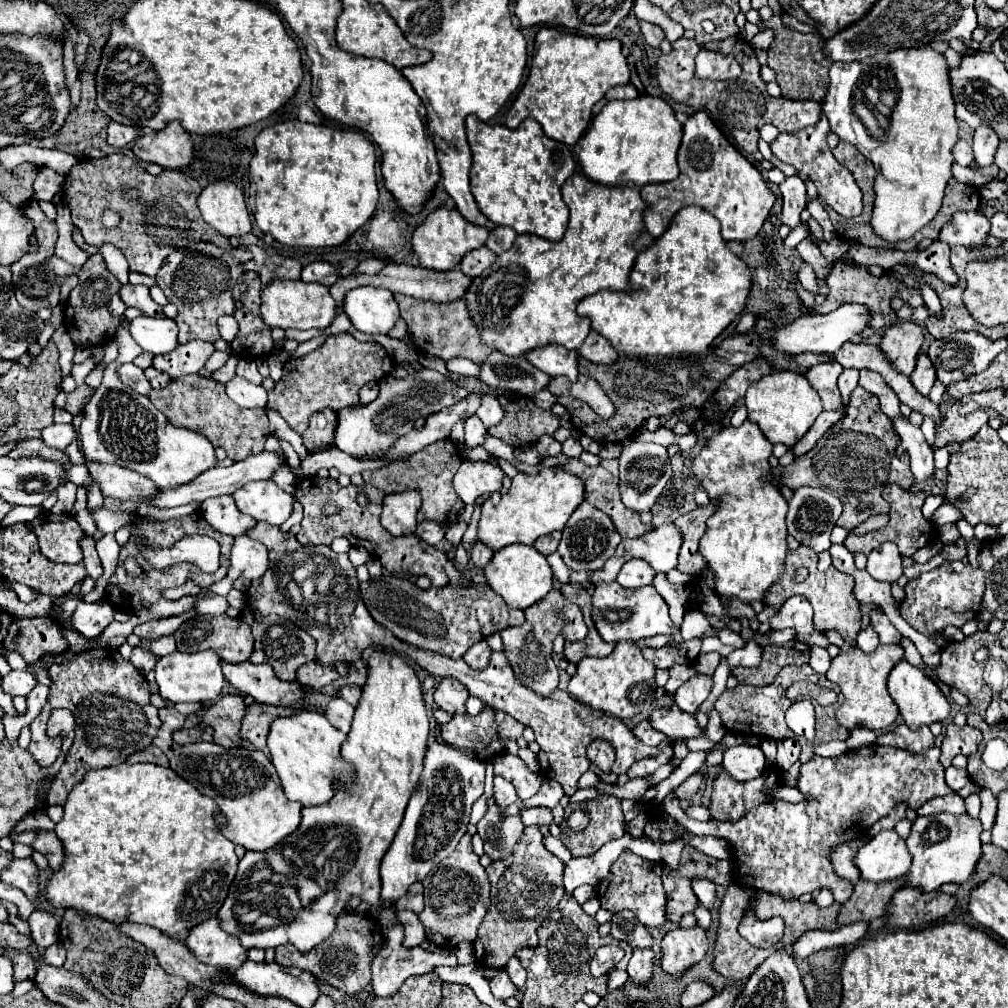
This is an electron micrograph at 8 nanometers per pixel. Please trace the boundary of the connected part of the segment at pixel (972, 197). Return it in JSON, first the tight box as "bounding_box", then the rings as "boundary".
{"bounding_box":[921,179,981,241],"boundary":[[[949,179],[941,209],[939,209],[937,217],[925,229],[921,229],[921,235],[935,241],[939,237],[941,227],[951,219],[953,213],[957,213],[957,211],[973,211],[979,205],[981,205],[981,197],[979,197],[977,187],[973,187],[973,185],[967,187],[967,185],[957,183],[955,179]]]}

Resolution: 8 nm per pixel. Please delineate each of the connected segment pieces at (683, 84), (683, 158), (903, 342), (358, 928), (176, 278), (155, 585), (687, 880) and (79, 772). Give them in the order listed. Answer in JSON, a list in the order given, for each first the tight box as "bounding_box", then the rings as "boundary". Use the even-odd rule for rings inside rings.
[{"bounding_box":[657,37,821,153],"boundary":[[[681,37],[671,47],[673,49],[669,55],[661,55],[657,59],[657,81],[663,93],[667,93],[677,103],[705,109],[713,117],[713,121],[723,123],[729,129],[735,143],[747,153],[757,151],[757,139],[759,139],[757,127],[763,127],[765,123],[775,125],[779,131],[795,133],[801,127],[815,125],[821,117],[821,105],[817,101],[789,101],[783,97],[775,99],[767,95],[765,83],[759,77],[759,61],[755,57],[755,49],[741,37],[705,45],[707,49],[729,53],[737,59],[737,63],[741,63],[743,73],[733,81],[703,81],[695,77],[695,55],[701,51],[701,45],[697,45],[693,39]]]},{"bounding_box":[641,111,775,241],"boundary":[[[705,111],[691,115],[683,131],[679,147],[679,177],[669,183],[641,187],[641,197],[649,203],[649,209],[645,211],[647,231],[653,237],[661,237],[679,209],[699,205],[721,221],[721,235],[725,241],[753,239],[775,203],[775,193],[767,187],[761,173],[723,137]]]},{"bounding_box":[879,321,923,375],"boundary":[[[903,321],[903,323],[895,323],[891,325],[885,335],[881,337],[879,349],[885,355],[885,359],[889,363],[893,363],[893,367],[903,373],[903,375],[911,375],[915,369],[915,359],[917,353],[923,345],[923,329],[915,323]]]},{"bounding_box":[275,911,383,995],"boundary":[[[343,911],[337,917],[337,927],[333,931],[333,935],[329,935],[329,939],[325,939],[325,943],[319,943],[309,953],[297,951],[291,943],[281,945],[281,947],[275,949],[275,961],[279,965],[305,969],[315,979],[319,979],[321,985],[329,985],[329,987],[335,987],[335,989],[347,993],[347,995],[355,995],[355,993],[363,991],[371,983],[369,963],[371,963],[373,955],[379,951],[381,941],[383,941],[381,929],[379,929],[379,923],[375,919],[371,921],[363,913]]]},{"bounding_box":[155,249,301,343],"boundary":[[[187,249],[173,251],[165,259],[165,263],[163,263],[163,267],[161,267],[161,271],[157,273],[155,279],[157,279],[157,285],[161,287],[161,291],[165,293],[167,301],[177,305],[177,309],[179,309],[179,313],[175,317],[175,323],[179,327],[179,335],[177,335],[179,343],[187,343],[191,339],[215,343],[219,339],[217,319],[221,315],[233,315],[233,311],[231,311],[231,303],[233,303],[231,289],[235,287],[239,275],[243,275],[245,271],[259,273],[261,287],[265,287],[265,285],[269,285],[271,281],[277,281],[277,279],[291,279],[291,281],[299,279],[301,277],[301,263],[297,259],[277,259],[275,261],[275,273],[273,273],[265,265],[257,265],[253,261],[249,261],[249,263],[237,261],[237,267],[231,267],[221,257],[209,257],[209,255],[187,251]]]},{"bounding_box":[107,511,233,611],"boundary":[[[195,511],[193,515],[181,517],[181,529],[203,529],[203,535],[217,539],[217,543],[221,545],[221,567],[219,567],[215,573],[203,573],[201,569],[197,569],[195,565],[189,565],[189,563],[175,564],[171,566],[169,571],[157,571],[151,568],[151,566],[137,554],[139,553],[138,550],[143,546],[143,543],[149,545],[147,537],[143,535],[142,540],[137,540],[137,537],[130,537],[129,541],[120,547],[117,571],[115,571],[115,575],[111,577],[111,581],[109,581],[109,585],[107,585],[107,599],[111,599],[111,601],[113,601],[117,607],[121,607],[121,609],[139,611],[139,609],[149,609],[153,603],[157,603],[157,601],[161,599],[161,595],[159,595],[159,589],[161,589],[161,587],[179,587],[179,585],[183,585],[185,581],[195,581],[199,587],[209,587],[211,583],[221,581],[221,579],[227,575],[227,571],[229,571],[229,553],[231,553],[231,547],[233,547],[233,537],[221,535],[221,533],[217,533],[213,527],[209,527],[209,523],[205,521],[205,517],[203,517],[199,511]],[[126,557],[135,557],[137,562],[143,567],[143,573],[141,573],[139,577],[133,577],[133,575],[129,575],[129,573],[125,571],[123,564]]]},{"bounding_box":[663,861,707,923],"boundary":[[[695,861],[681,863],[679,869],[663,867],[663,889],[667,893],[667,915],[671,923],[679,923],[683,913],[691,913],[697,897],[691,889],[693,877],[707,877],[707,867]]]},{"bounding_box":[31,647,161,805],"boundary":[[[113,647],[83,651],[67,665],[53,665],[49,675],[49,697],[39,717],[31,721],[31,733],[45,731],[47,719],[55,707],[69,709],[77,719],[75,741],[47,795],[49,805],[65,805],[69,791],[83,779],[85,771],[119,765],[131,753],[149,747],[151,739],[161,727],[161,719],[157,715],[157,707],[153,707],[149,701],[145,679],[141,679],[131,663],[123,659]],[[113,697],[123,701],[113,701]]]}]

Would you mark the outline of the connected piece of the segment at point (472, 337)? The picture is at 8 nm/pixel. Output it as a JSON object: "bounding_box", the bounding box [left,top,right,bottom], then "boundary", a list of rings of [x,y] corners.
{"bounding_box":[399,297,493,363],"boundary":[[[399,297],[399,311],[401,317],[407,321],[407,329],[413,335],[415,345],[429,355],[441,357],[449,361],[453,357],[465,357],[473,363],[483,363],[485,357],[493,351],[493,347],[485,347],[481,343],[477,325],[469,319],[469,309],[465,299],[451,301],[451,303],[433,303],[433,301],[417,301],[413,297]]]}

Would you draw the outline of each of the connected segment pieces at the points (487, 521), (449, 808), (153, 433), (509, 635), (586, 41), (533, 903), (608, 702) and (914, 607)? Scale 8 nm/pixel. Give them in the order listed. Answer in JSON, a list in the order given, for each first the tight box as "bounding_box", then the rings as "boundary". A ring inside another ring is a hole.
[{"bounding_box":[477,469,583,549],"boundary":[[[541,469],[535,475],[517,473],[509,491],[497,503],[485,499],[477,539],[487,543],[491,549],[501,549],[511,543],[533,545],[541,535],[563,531],[571,513],[583,503],[583,491],[583,481],[565,469]]]},{"bounding_box":[381,743,485,901],"boundary":[[[431,743],[425,751],[425,763],[419,785],[407,805],[403,823],[381,861],[381,899],[395,901],[403,897],[411,883],[425,875],[453,853],[459,839],[467,833],[473,803],[483,795],[485,763],[469,757],[447,743]]]},{"bounding_box":[79,361,215,487],"boundary":[[[113,361],[101,385],[95,389],[91,401],[83,409],[83,423],[79,427],[83,455],[101,463],[117,463],[143,477],[149,477],[157,487],[177,487],[193,481],[203,471],[215,467],[215,449],[207,437],[173,427],[167,417],[153,407],[145,397],[123,385],[115,373],[119,361]]]},{"bounding_box":[501,591,587,695],"boundary":[[[549,591],[549,595],[545,595],[545,599],[541,599],[539,603],[535,603],[533,607],[527,607],[525,611],[525,623],[511,627],[511,629],[503,629],[501,637],[505,643],[505,655],[515,671],[515,677],[521,679],[521,683],[529,689],[533,689],[535,693],[541,695],[551,695],[553,689],[557,689],[559,683],[559,669],[553,661],[553,641],[557,635],[571,635],[571,629],[587,629],[581,609],[573,603],[569,603],[559,591]],[[559,609],[563,611],[565,617],[569,617],[567,623],[559,621],[553,611]]]},{"bounding_box":[505,27,629,145],"boundary":[[[543,27],[535,37],[535,55],[527,81],[507,111],[505,125],[515,129],[521,121],[533,117],[541,123],[549,139],[575,145],[591,121],[593,105],[601,101],[611,87],[629,83],[629,75],[627,59],[617,39],[581,37],[557,31],[555,27]]]},{"bounding_box":[473,827,565,967],"boundary":[[[525,827],[525,835],[521,835],[521,839],[517,841],[513,855],[509,859],[493,861],[487,867],[487,875],[491,881],[491,907],[485,919],[481,921],[481,927],[477,929],[477,939],[473,941],[475,959],[477,959],[477,965],[481,967],[505,967],[517,949],[537,945],[537,933],[535,933],[537,927],[551,915],[551,911],[557,907],[557,903],[565,895],[563,883],[561,883],[563,863],[543,847],[541,839],[543,835],[539,833],[537,827]]]},{"bounding_box":[569,641,655,719],"boundary":[[[619,641],[609,657],[585,657],[577,663],[577,673],[569,681],[569,693],[595,711],[619,719],[631,719],[651,709],[655,699],[655,665],[649,663],[633,641]]]},{"bounding_box":[899,561,985,635],"boundary":[[[961,561],[945,563],[929,573],[911,579],[905,585],[905,599],[899,603],[901,617],[919,633],[935,635],[947,625],[963,627],[967,621],[975,619],[981,609],[981,597],[985,591],[985,577],[981,569],[973,569]]]}]

